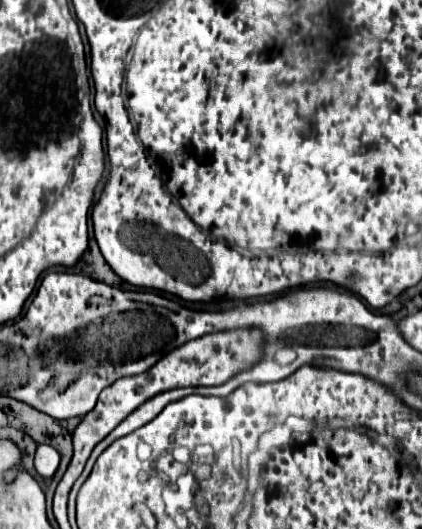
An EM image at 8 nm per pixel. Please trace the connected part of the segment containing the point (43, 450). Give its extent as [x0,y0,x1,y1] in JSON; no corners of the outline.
[35,445,59,479]

